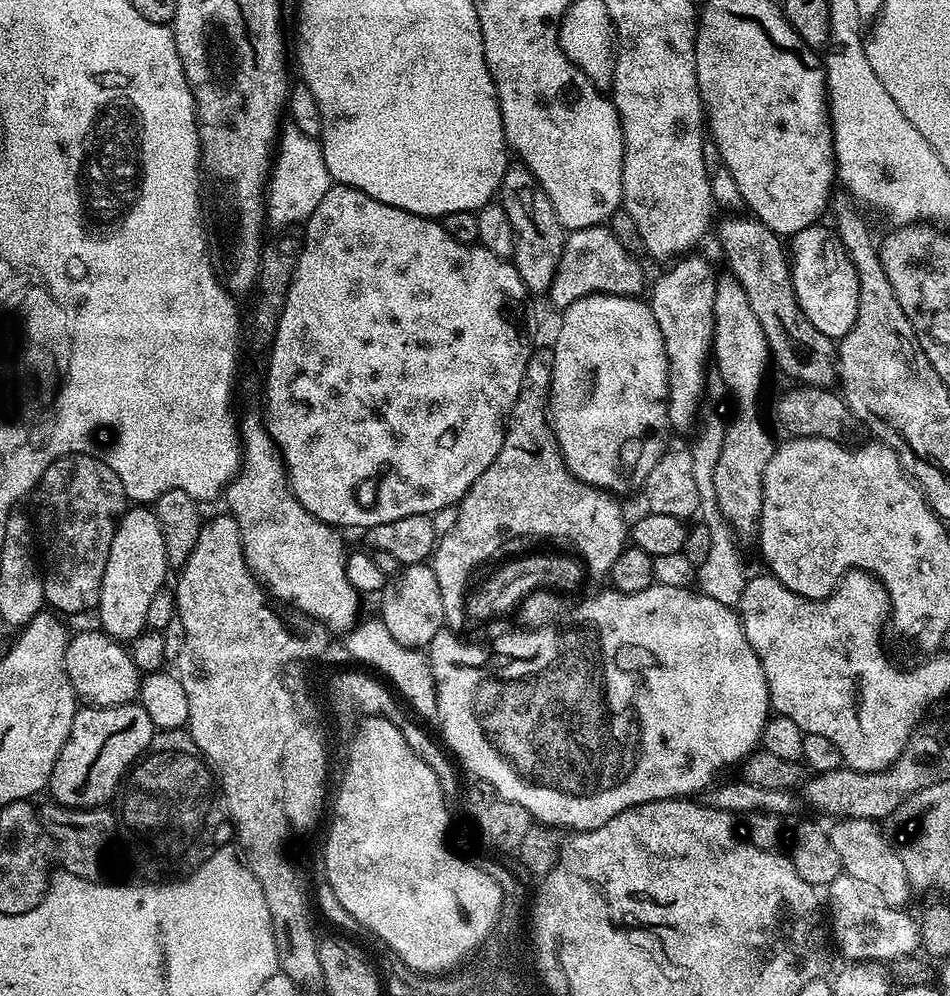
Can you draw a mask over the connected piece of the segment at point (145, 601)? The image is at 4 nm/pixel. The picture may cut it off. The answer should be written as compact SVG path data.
M132 506L116 523L114 542L110 542L110 558L106 558L106 574L100 587L99 627L107 636L121 642L131 642L148 628L146 614L154 594L165 587L170 565L166 558L166 542L162 542L162 526L155 511L148 506Z

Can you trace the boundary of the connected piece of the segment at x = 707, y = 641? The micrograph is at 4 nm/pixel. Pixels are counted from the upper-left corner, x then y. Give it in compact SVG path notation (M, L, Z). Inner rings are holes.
M655 582L646 590L638 590L638 594L607 591L591 595L589 604L582 605L580 612L574 613L574 619L566 626L566 630L532 635L532 644L524 644L524 652L516 652L516 660L512 660L512 632L497 635L492 640L492 649L483 648L480 644L463 644L456 637L459 635L455 631L441 630L426 649L428 664L436 683L435 719L440 720L440 732L444 735L442 740L447 751L453 757L456 755L478 779L485 780L496 791L493 793L499 799L526 806L533 821L550 824L561 830L572 828L568 830L573 833L588 832L602 826L610 822L610 818L639 804L692 798L697 795L695 792L700 792L703 788L711 789L717 783L716 775L723 768L736 763L739 765L757 751L760 736L764 733L770 715L766 674L746 638L735 607L714 602L714 598L691 587L679 588Z

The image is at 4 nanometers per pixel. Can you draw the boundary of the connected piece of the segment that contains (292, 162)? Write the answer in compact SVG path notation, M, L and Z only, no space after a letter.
M285 127L279 133L278 151L266 180L267 223L276 224L277 229L282 229L307 221L308 216L314 214L314 206L322 202L326 190L333 183L332 175L326 170L323 147L313 137L302 134L302 130Z

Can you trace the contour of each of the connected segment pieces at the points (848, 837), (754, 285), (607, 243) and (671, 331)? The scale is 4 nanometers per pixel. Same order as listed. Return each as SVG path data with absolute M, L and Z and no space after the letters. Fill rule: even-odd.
M840 818L836 825L828 828L828 837L838 854L842 858L843 873L853 875L860 881L870 882L879 889L879 893L890 906L896 909L905 907L908 895L913 895L914 889L908 885L908 875L902 862L899 851L894 847L893 841L888 840L880 833L881 825L875 820L866 818Z
M728 214L724 221L720 224L720 248L724 251L724 256L728 259L728 268L727 271L731 273L731 275L735 276L736 280L742 286L742 290L746 290L746 298L750 302L750 310L754 310L755 316L758 317L758 322L762 322L762 330L766 334L766 338L768 339L768 350L771 356L771 359L774 361L775 367L776 364L781 368L782 371L785 372L788 376L797 376L799 383L804 386L824 386L829 382L827 380L835 381L838 376L838 348L833 340L830 339L826 334L822 334L819 330L814 326L814 322L810 322L807 318L802 314L802 310L798 306L798 298L794 294L794 290L792 289L792 273L790 271L789 261L786 259L786 248L782 245L781 237L777 236L775 232L771 232L770 229L765 226L760 220L753 218L748 214Z
M595 224L589 228L573 228L564 237L562 258L546 293L557 310L569 308L574 301L591 292L613 292L616 296L639 297L644 288L644 268L637 257L614 238L611 227Z
M685 254L673 259L667 265L669 268L657 278L650 297L668 359L668 422L673 429L693 427L712 356L717 273L712 272L712 264L706 257L694 255Z

